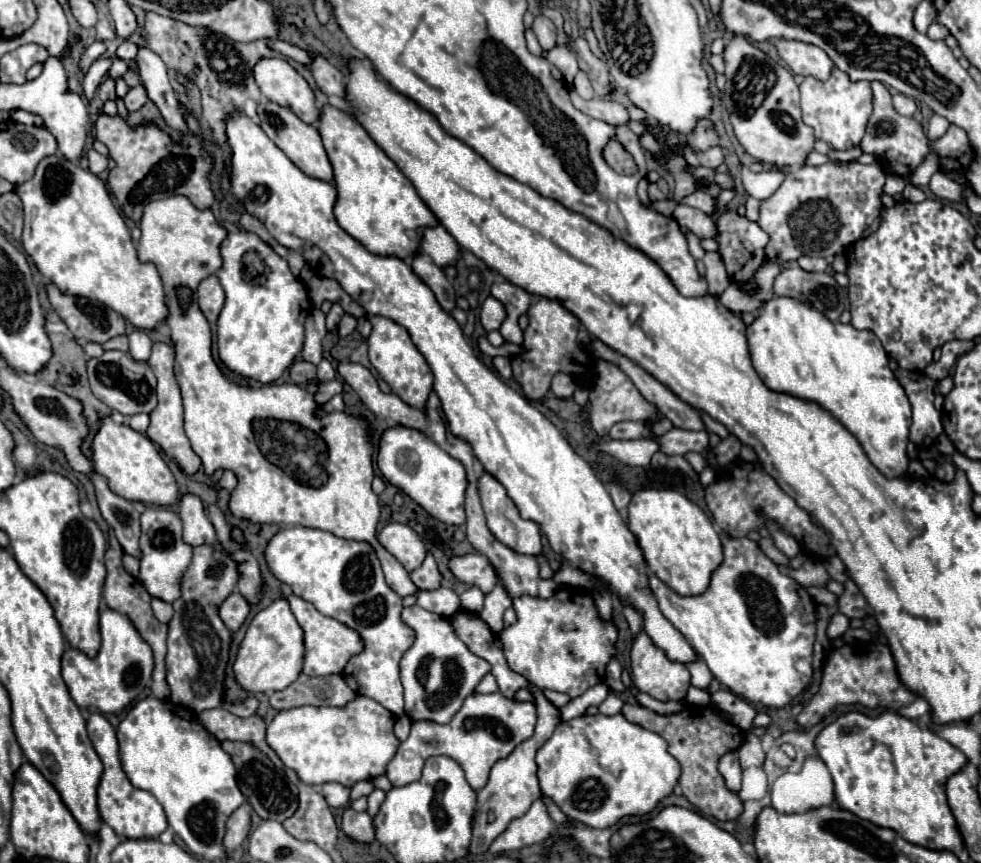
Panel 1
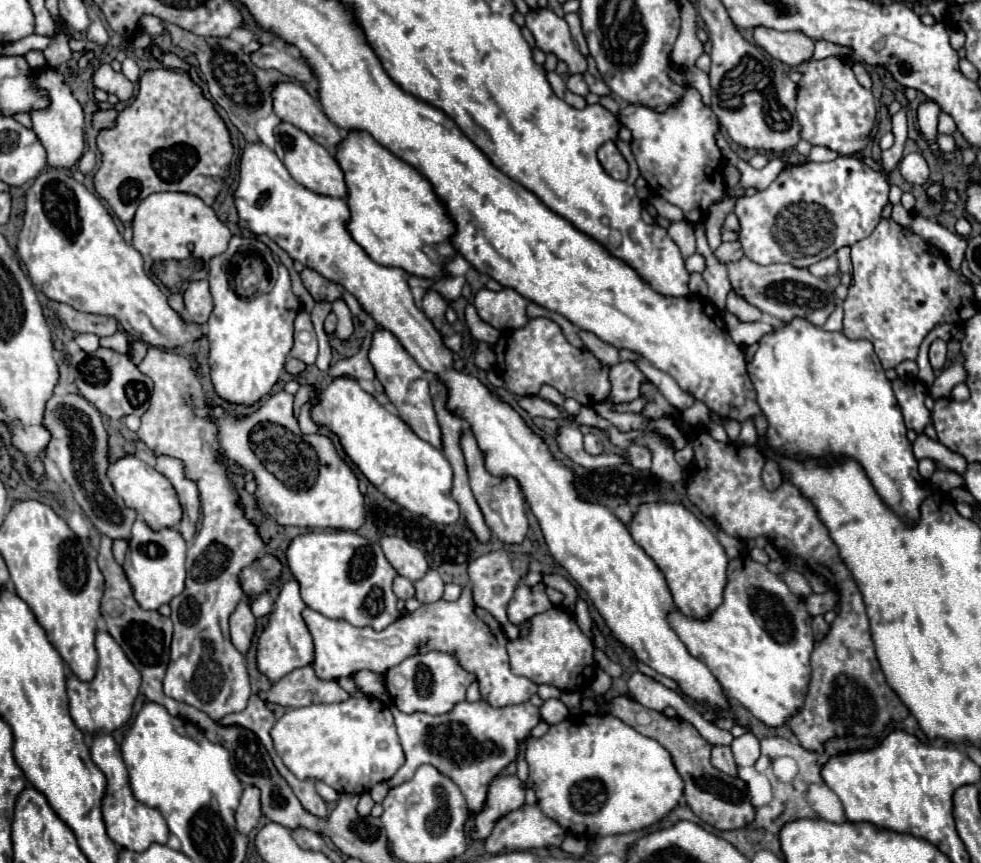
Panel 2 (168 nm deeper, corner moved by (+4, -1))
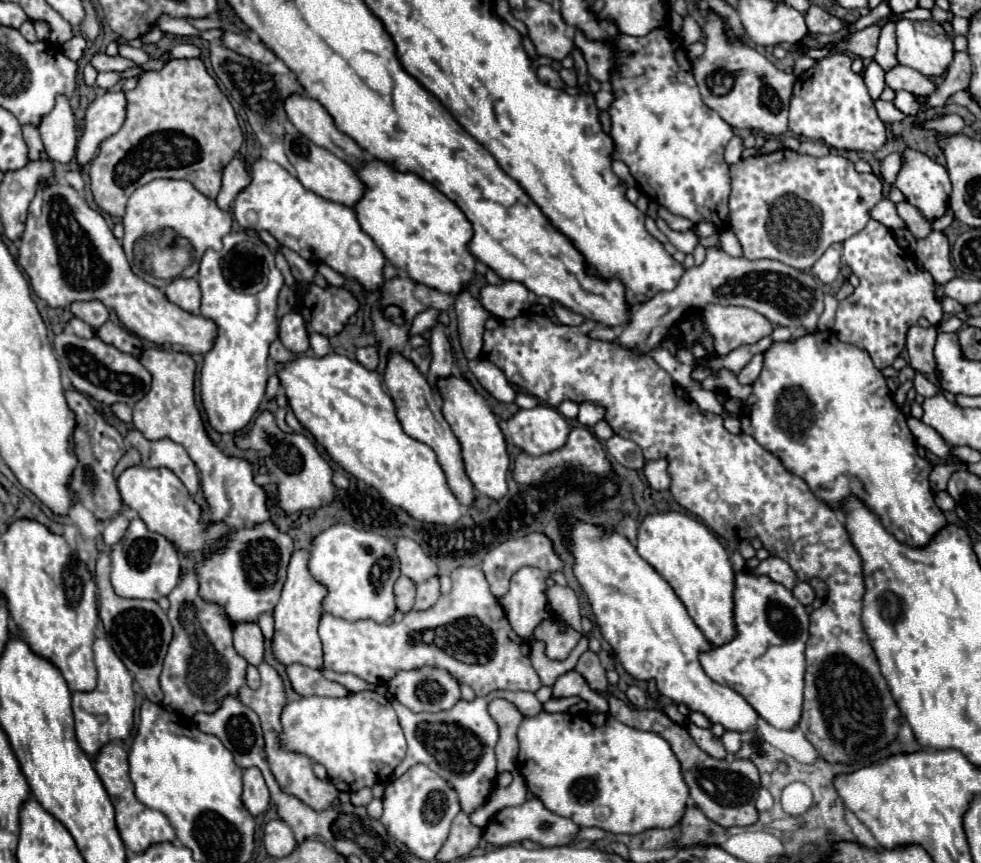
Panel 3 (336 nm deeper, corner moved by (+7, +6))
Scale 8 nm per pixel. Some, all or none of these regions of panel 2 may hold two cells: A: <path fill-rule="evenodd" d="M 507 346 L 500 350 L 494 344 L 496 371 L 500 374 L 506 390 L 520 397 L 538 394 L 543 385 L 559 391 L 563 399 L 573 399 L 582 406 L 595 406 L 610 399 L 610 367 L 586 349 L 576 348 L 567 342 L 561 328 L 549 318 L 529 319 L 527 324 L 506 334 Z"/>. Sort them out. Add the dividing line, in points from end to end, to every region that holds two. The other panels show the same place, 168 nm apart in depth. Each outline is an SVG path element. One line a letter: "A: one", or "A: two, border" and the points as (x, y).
A: one

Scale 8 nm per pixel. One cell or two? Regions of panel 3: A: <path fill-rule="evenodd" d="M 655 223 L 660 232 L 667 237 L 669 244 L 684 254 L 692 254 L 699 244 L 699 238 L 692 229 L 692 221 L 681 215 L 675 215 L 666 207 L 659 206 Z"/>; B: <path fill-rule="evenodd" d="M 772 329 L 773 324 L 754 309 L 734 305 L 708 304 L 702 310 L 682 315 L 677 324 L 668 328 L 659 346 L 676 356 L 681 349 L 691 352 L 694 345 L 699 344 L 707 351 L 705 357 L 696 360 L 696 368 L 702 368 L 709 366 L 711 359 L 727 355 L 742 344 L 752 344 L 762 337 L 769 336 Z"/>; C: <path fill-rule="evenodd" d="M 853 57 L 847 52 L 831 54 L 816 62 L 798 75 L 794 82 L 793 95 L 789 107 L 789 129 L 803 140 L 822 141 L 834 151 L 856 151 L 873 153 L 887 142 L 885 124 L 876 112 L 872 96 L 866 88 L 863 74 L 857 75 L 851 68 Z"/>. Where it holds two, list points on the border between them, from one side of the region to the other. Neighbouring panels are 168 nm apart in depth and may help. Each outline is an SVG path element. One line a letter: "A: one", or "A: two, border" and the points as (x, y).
A: two, border (657, 217), (659, 216), (676, 230), (691, 228)
B: two, border (701, 310), (705, 326), (712, 337), (712, 344), (718, 355)
C: one

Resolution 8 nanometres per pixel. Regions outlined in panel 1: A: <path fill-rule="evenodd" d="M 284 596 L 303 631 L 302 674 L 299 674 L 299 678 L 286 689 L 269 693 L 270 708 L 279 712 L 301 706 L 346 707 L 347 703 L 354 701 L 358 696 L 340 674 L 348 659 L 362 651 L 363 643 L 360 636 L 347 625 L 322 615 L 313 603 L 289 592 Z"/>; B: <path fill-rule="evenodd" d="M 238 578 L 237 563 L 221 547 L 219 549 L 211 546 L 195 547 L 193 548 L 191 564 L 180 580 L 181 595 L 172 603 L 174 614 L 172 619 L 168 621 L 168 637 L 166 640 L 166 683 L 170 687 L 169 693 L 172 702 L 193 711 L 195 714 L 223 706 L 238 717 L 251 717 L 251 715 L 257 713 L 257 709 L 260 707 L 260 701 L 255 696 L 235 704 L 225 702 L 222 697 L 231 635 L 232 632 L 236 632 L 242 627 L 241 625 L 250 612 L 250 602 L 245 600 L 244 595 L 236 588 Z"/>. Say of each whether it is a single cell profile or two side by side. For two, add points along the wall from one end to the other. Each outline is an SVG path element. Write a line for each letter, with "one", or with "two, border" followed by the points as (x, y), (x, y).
A: two, border (302, 674), (313, 676), (339, 674)
B: two, border (235, 588), (217, 607), (218, 617), (231, 632)

